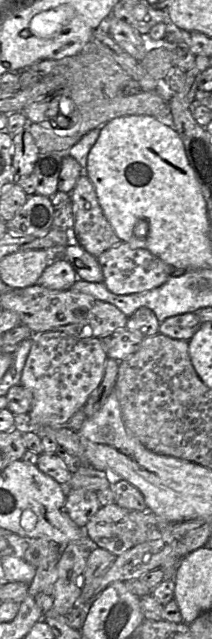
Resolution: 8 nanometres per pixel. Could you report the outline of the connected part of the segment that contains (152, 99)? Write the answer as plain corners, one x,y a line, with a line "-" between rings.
90,44
74,56
57,60
51,75
63,75
71,91
71,122
68,128
50,123
32,123
29,127
40,153
67,152
84,135
108,121
128,115
149,115
175,130
175,123
168,103
156,92
145,91
110,55

